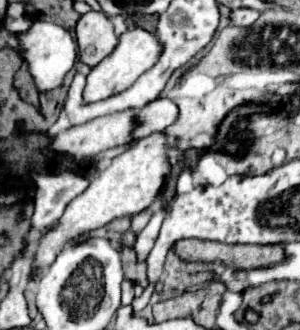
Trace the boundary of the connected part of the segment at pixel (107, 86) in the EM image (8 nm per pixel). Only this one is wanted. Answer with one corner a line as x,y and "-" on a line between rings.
132,28
132,30
124,32
118,38
118,46
98,66
94,66
90,70
90,74
86,76
84,102
98,102
98,100
106,100
118,92
124,92
140,78
140,74
144,74
148,68
152,68
156,64
160,52
162,52
162,46
160,46
156,34
150,34
142,28

